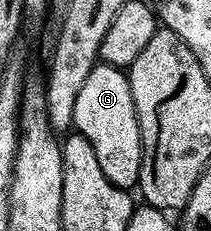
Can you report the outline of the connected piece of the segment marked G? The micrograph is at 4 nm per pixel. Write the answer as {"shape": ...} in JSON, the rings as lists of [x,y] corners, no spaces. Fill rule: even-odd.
{"shape":[[[97,64],[90,76],[86,76],[86,84],[82,84],[78,91],[78,100],[74,100],[72,126],[75,133],[90,140],[90,148],[94,148],[102,176],[106,176],[110,184],[126,191],[139,187],[142,144],[138,132],[138,116],[127,73],[121,67]]]}

